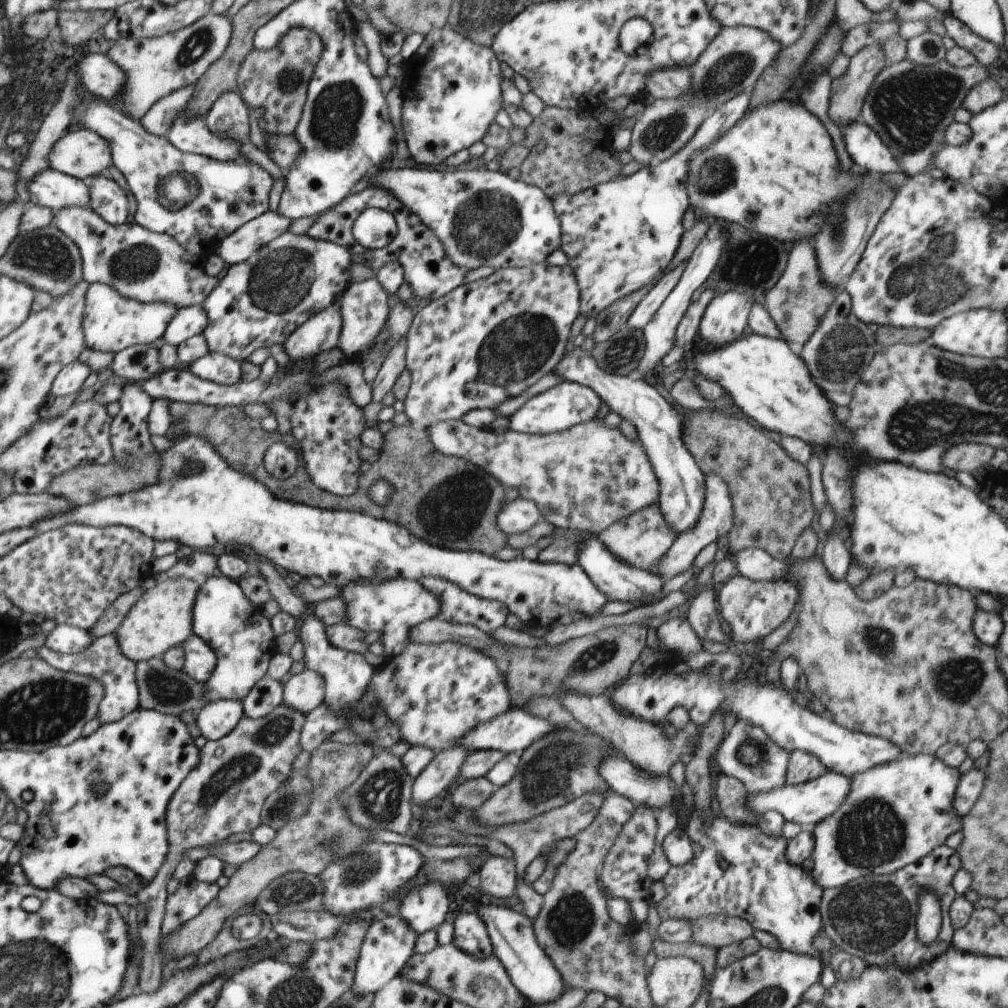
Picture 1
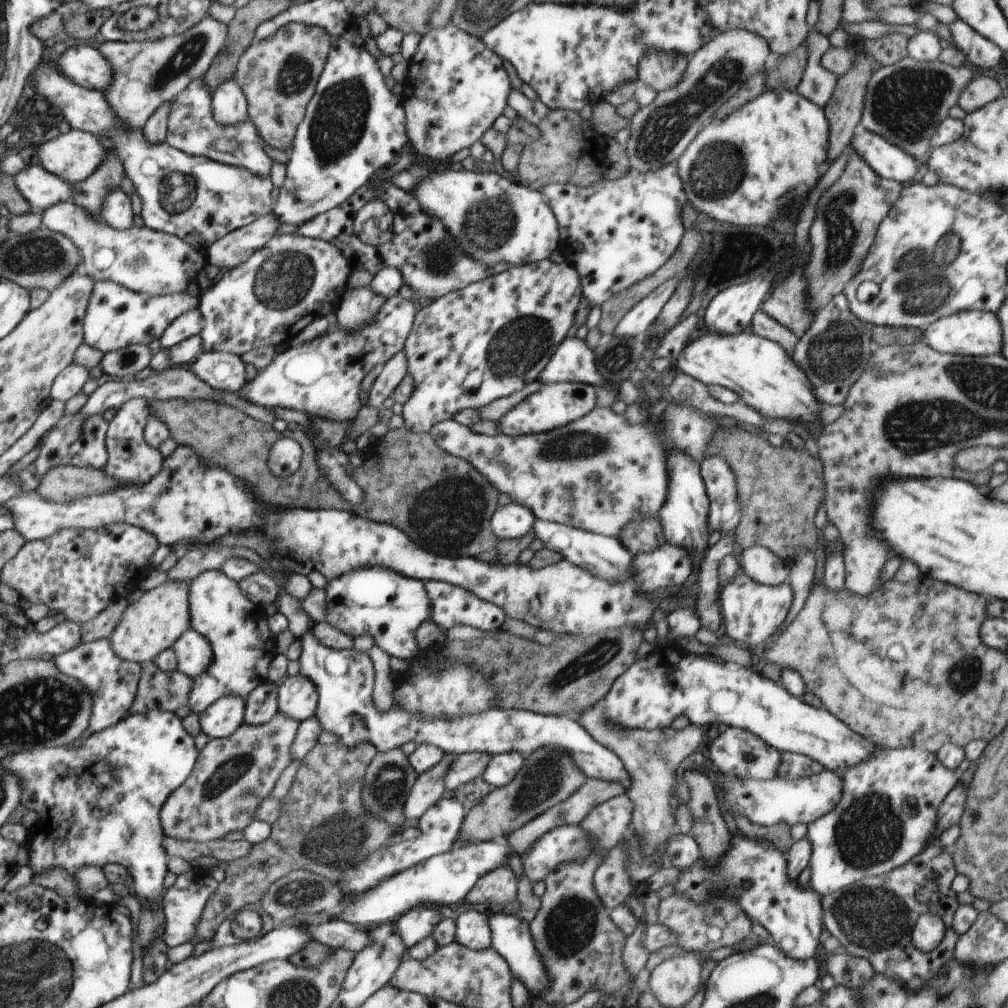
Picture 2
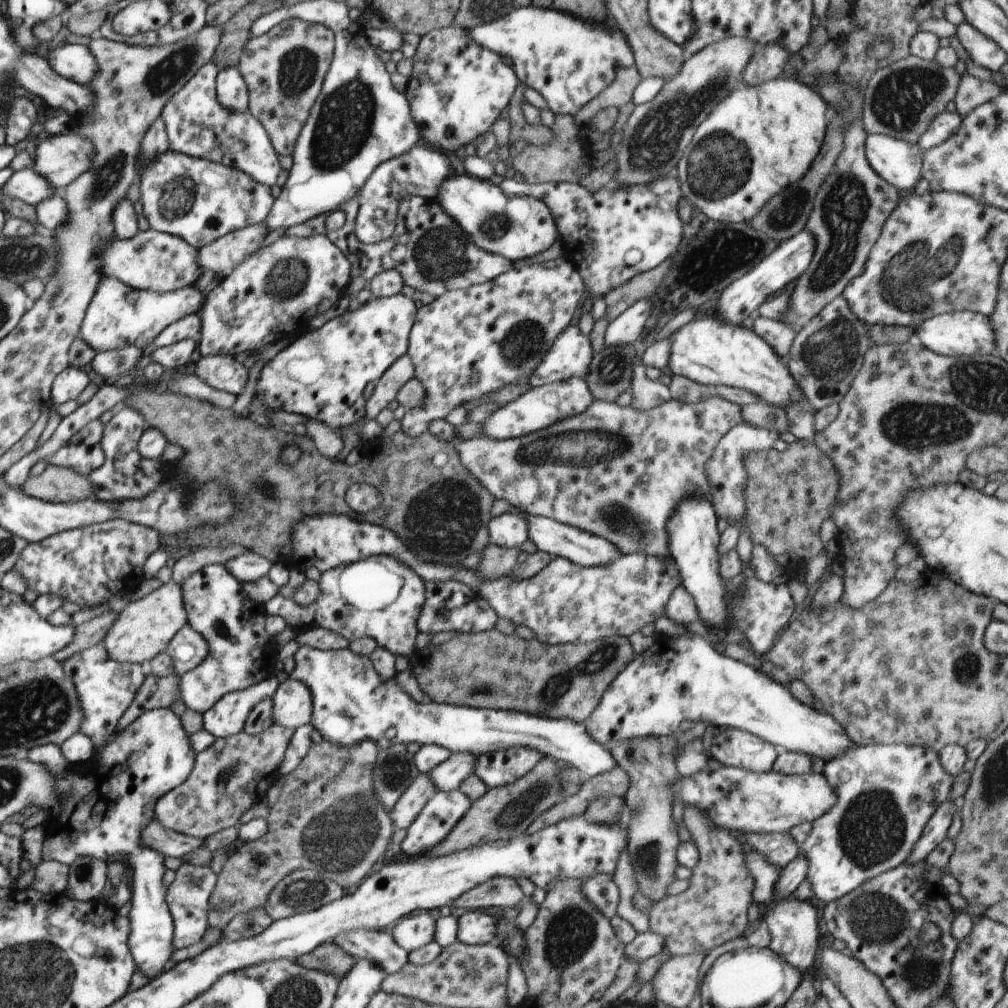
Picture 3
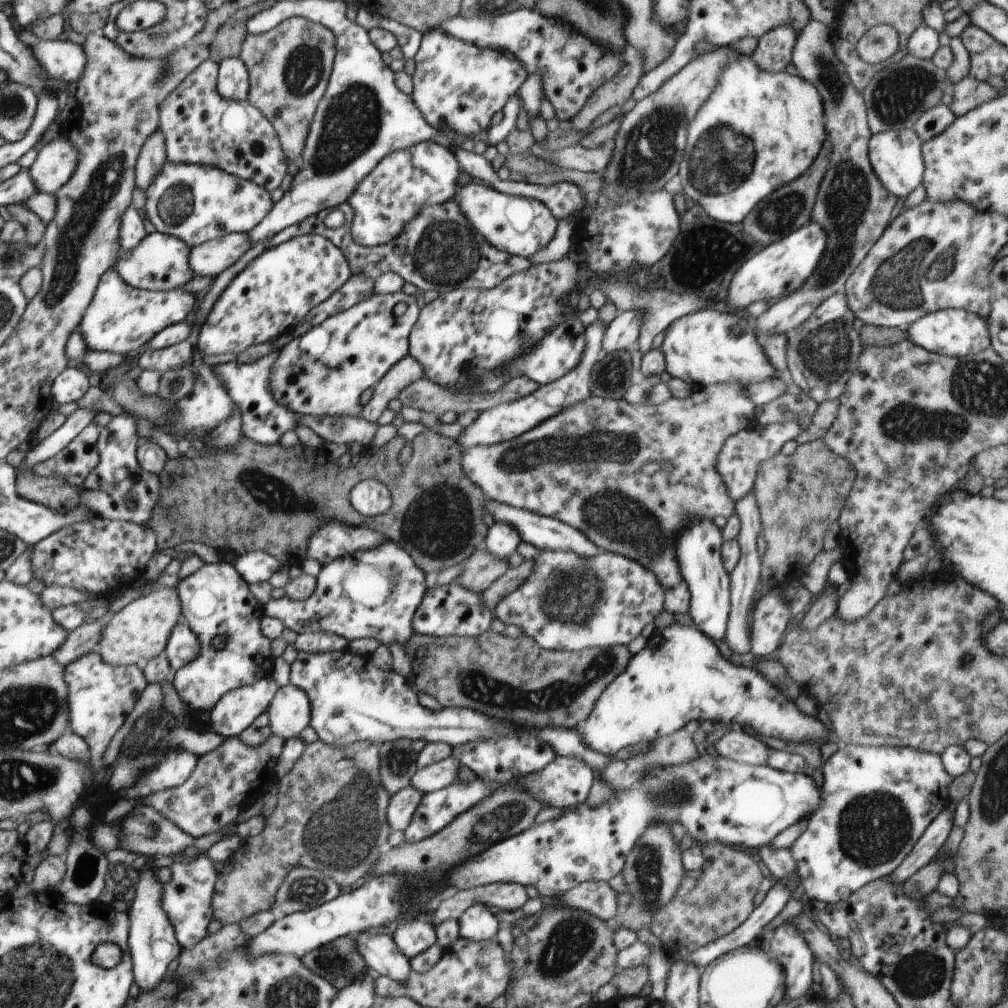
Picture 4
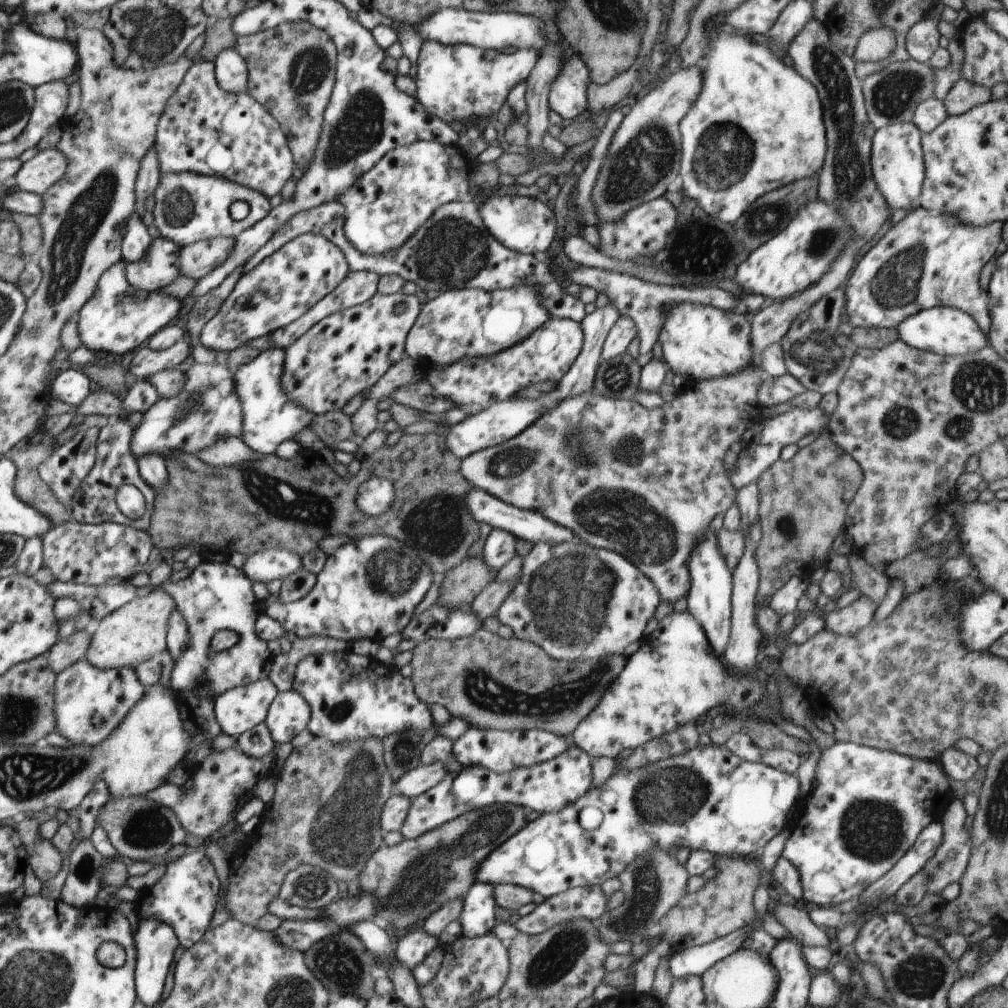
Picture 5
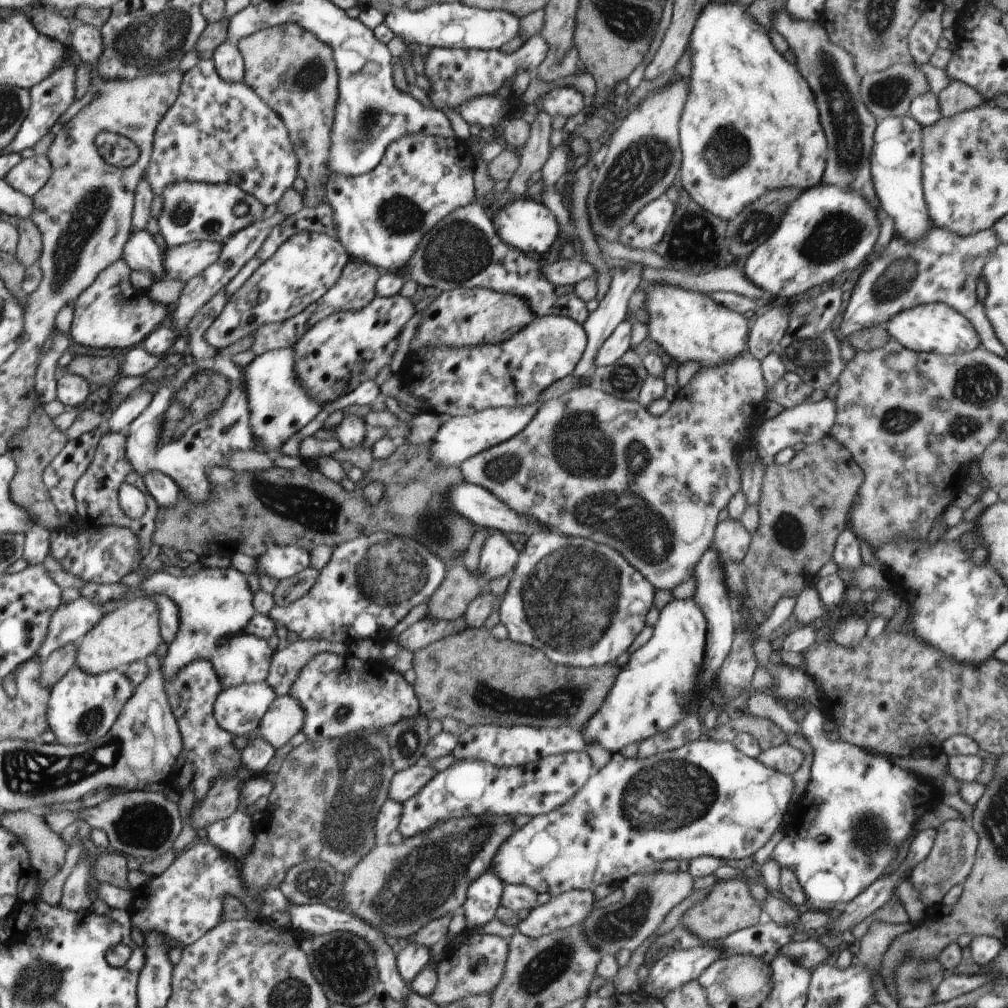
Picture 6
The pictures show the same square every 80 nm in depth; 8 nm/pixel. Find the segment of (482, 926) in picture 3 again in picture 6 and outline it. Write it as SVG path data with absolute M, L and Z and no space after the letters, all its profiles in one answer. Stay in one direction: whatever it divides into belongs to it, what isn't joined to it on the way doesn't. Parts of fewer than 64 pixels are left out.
M488 870L468 887L466 900L461 908L468 929L482 928L495 917L496 909L501 905L501 894L504 885L491 870Z

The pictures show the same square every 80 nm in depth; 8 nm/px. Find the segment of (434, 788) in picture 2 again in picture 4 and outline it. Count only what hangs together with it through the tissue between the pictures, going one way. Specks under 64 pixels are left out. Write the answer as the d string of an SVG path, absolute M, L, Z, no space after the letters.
M408 785L389 800L386 816L392 831L406 830L424 795L421 790Z

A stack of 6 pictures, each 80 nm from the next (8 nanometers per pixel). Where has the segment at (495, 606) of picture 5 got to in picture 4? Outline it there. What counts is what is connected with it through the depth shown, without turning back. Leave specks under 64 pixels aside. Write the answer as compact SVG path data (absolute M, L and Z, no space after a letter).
M525 559L518 567L510 567L482 593L485 605L493 612L501 598L514 592L532 574L534 565L534 559Z

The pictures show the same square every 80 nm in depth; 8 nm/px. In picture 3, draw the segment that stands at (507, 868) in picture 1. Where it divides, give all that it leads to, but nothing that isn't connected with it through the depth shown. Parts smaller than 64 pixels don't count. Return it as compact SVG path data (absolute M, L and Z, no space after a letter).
M494 877L484 884L475 886L472 890L465 892L452 904L458 908L466 908L468 911L477 908L508 908L516 906L518 902L524 902L526 896L520 889L514 877Z

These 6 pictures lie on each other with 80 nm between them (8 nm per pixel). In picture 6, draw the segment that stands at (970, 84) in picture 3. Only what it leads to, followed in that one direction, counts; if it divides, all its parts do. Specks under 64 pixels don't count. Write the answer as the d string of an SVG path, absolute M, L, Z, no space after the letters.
M952 80L938 95L944 117L953 117L965 110L986 104L985 98L973 86L960 80Z

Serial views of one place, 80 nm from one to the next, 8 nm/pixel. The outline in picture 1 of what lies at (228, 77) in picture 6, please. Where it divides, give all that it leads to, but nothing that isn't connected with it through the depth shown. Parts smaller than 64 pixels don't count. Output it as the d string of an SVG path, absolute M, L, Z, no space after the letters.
M234 92L220 95L205 116L212 134L242 143L249 138L248 110Z

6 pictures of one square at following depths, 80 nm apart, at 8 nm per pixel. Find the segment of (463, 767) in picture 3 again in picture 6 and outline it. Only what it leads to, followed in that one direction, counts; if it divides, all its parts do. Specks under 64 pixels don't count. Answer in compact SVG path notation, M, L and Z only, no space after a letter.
M428 762L416 763L410 768L398 771L392 777L386 798L403 803L418 794L436 776L437 770Z

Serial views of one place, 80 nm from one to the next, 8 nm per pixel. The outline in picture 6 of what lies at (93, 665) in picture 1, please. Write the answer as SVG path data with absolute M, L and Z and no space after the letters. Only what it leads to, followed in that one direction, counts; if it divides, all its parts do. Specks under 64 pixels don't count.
M78 666L72 667L64 676L52 686L52 698L49 702L48 719L49 726L56 735L57 741L63 745L79 745L91 743L105 736L124 712L126 704L132 700L132 690L130 678L123 670L112 669L97 675L90 674Z

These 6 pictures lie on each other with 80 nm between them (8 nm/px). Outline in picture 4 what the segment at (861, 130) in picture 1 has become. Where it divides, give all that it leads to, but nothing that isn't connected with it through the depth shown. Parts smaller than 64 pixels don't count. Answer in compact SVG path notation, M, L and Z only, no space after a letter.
M886 131L873 133L869 140L868 156L878 180L896 197L899 204L918 184L923 182L925 169L921 151L922 142L914 131Z

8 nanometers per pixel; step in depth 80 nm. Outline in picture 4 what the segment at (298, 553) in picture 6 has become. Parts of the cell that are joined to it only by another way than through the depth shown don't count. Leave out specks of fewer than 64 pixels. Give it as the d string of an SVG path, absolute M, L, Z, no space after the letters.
M246 551L246 554L233 560L233 567L248 584L268 581L274 572L285 565L286 562L279 561L267 551Z

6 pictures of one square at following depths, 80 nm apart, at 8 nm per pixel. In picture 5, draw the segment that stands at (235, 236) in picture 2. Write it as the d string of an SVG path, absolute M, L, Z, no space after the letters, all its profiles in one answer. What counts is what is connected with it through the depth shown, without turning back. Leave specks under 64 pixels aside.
M218 237L203 240L181 248L181 275L199 279L217 269L231 255L235 247L235 237Z

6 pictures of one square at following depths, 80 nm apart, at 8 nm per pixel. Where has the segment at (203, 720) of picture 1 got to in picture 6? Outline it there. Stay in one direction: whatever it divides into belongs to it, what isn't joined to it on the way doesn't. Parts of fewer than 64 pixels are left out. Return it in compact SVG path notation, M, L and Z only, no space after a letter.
M266 681L223 689L213 706L214 718L227 733L246 737L258 728L276 697L275 690Z

